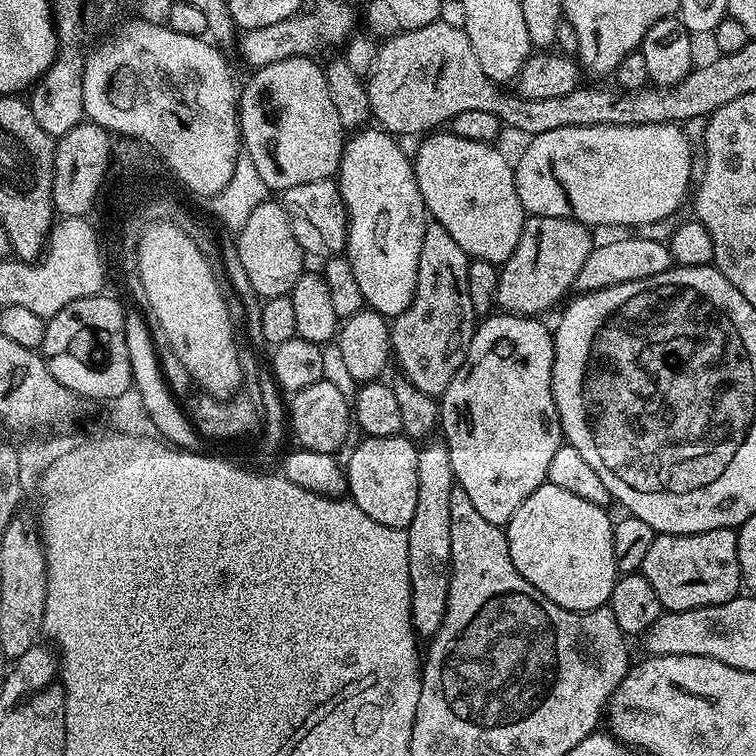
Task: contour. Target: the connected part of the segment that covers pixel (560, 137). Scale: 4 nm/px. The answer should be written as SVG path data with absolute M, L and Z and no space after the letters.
M679 123L674 124L635 124L634 126L618 126L617 124L598 124L586 126L566 126L564 129L548 130L546 133L533 135L520 161L515 161L516 189L518 198L522 202L525 213L528 216L549 216L550 218L566 218L576 220L587 228L599 230L599 228L640 228L643 224L656 224L667 216L672 216L684 204L684 199L689 199L688 183L692 180L692 144L688 136L683 132Z

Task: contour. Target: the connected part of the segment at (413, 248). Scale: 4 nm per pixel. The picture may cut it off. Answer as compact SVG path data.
M365 126L355 133L356 136L347 141L344 146L344 153L340 159L340 170L338 173L338 183L340 193L344 199L344 205L348 211L348 243L346 245L346 255L354 278L358 278L358 286L364 295L364 303L367 307L373 308L376 312L381 312L386 318L395 318L398 314L402 314L402 310L406 310L406 306L410 306L410 302L414 298L414 290L416 289L416 279L418 278L418 254L422 254L422 234L424 227L430 223L429 217L426 215L426 209L422 202L422 194L418 190L418 182L416 181L416 170L413 161L396 145L397 137L390 132L385 131L380 126Z

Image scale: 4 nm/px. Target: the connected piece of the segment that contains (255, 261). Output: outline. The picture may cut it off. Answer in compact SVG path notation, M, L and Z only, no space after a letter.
M269 198L263 200L258 206L254 206L250 218L246 218L246 222L240 227L234 240L242 267L246 270L246 275L250 278L250 284L260 298L289 295L293 286L298 282L298 278L303 276L306 271L306 265L304 265L306 253L294 238L294 230L290 230L290 218L286 214L283 203L276 201L275 204L274 200Z

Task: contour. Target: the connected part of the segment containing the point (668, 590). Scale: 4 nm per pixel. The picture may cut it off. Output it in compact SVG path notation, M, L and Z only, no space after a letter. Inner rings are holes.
M719 528L681 536L657 534L640 572L646 582L654 586L654 594L658 594L658 602L665 612L730 602L730 598L737 596L742 588L736 532L731 528Z

